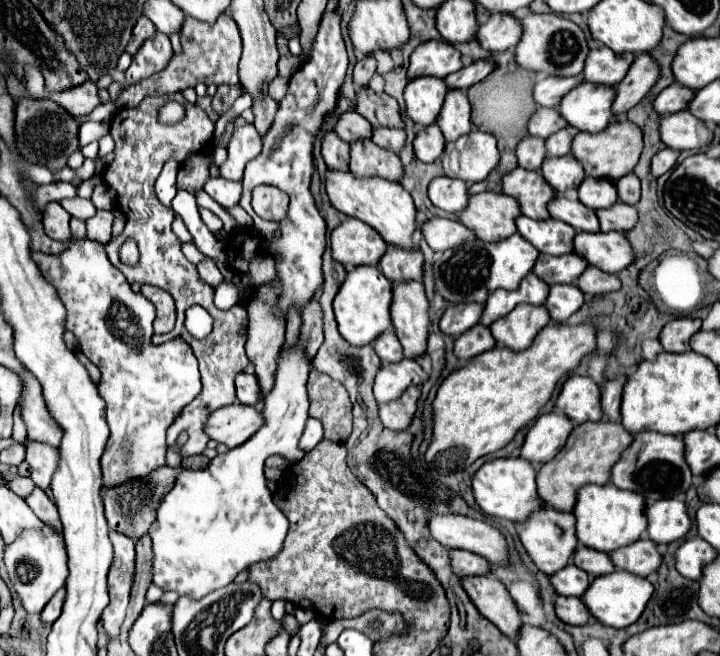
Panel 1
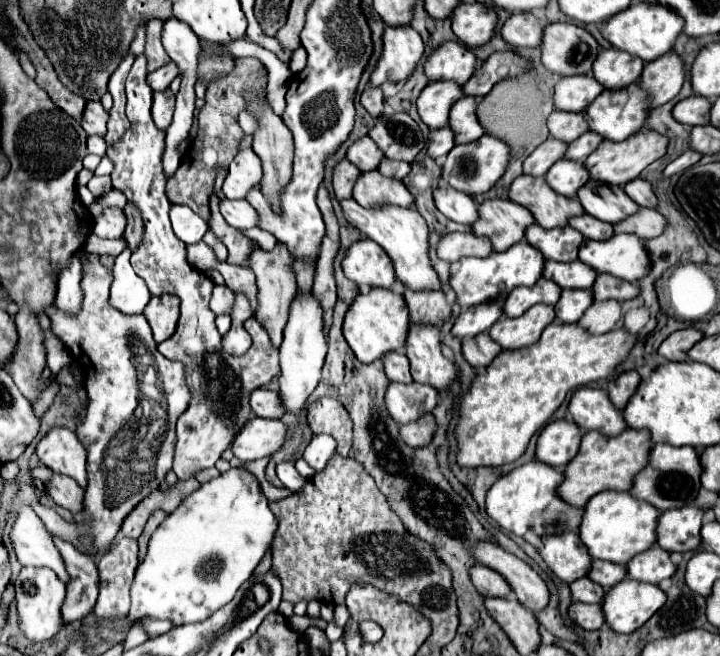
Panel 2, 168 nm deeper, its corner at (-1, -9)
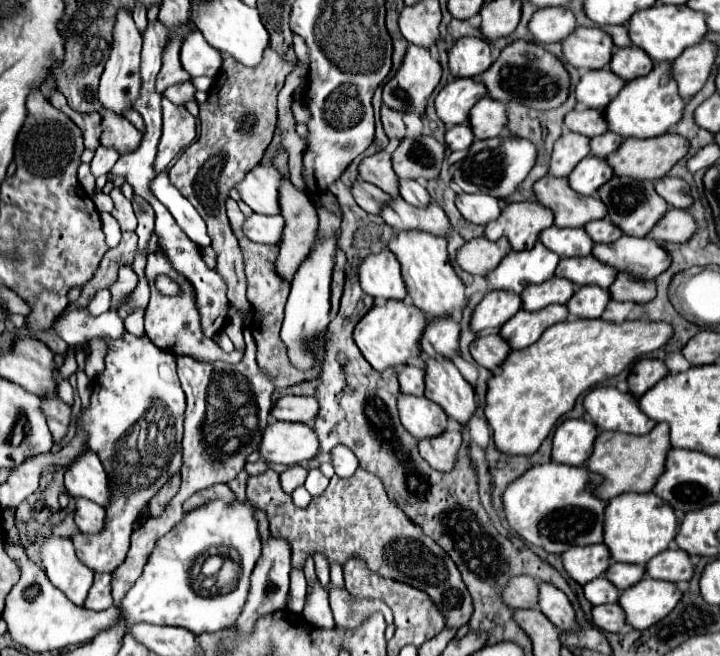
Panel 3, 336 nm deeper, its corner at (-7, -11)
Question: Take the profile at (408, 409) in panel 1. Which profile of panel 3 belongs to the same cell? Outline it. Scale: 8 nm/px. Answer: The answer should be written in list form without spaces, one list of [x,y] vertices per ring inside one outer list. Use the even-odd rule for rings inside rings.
[[[445,431],[435,439],[425,439],[419,443],[421,457],[437,471],[451,471],[457,463],[457,451],[461,447],[459,431]]]

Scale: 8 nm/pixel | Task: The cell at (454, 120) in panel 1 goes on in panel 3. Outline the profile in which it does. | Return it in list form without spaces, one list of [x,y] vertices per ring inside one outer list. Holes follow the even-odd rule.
[[[483,97],[469,113],[469,125],[477,139],[497,137],[507,129],[507,109],[503,101]]]

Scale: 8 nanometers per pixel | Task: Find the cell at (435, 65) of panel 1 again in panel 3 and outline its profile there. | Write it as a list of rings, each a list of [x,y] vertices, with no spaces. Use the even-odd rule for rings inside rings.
[[[463,37],[449,53],[449,69],[453,77],[475,77],[491,67],[491,49],[485,39]]]

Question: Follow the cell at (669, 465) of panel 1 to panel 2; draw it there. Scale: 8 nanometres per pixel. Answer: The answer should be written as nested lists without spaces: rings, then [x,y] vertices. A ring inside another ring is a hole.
[[[657,443],[649,451],[647,465],[635,475],[631,495],[651,503],[659,511],[689,507],[695,505],[695,497],[701,489],[699,477],[701,477],[701,461],[699,461],[699,453],[693,447],[673,447],[673,445]]]

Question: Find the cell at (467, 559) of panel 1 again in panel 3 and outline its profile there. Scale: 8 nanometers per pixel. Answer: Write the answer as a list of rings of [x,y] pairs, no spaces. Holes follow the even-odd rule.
[[[521,575],[513,577],[503,589],[503,601],[511,609],[535,609],[539,607],[539,581]]]

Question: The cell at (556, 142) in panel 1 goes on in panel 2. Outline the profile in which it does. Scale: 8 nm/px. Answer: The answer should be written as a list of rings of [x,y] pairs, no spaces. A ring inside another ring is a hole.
[[[587,131],[583,133],[579,139],[571,141],[567,145],[567,151],[565,151],[565,159],[571,159],[571,161],[585,161],[585,157],[599,145],[603,137],[593,133],[593,131]]]

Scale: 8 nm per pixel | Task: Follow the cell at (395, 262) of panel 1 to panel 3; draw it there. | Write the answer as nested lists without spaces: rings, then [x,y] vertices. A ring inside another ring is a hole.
[[[451,317],[431,319],[421,339],[421,349],[429,357],[453,359],[459,355],[459,323],[455,323]]]

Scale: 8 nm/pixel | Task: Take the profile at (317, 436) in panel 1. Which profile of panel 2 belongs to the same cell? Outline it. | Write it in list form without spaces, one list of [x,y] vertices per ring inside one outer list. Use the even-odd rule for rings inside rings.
[[[313,435],[303,451],[303,459],[317,471],[323,469],[329,457],[335,453],[335,439],[329,435]]]

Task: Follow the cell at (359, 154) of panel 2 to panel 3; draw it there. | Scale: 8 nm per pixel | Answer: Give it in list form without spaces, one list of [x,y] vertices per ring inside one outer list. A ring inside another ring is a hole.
[[[387,151],[363,159],[363,163],[359,165],[359,175],[363,181],[377,185],[393,197],[399,197],[399,177],[391,167],[391,155]]]

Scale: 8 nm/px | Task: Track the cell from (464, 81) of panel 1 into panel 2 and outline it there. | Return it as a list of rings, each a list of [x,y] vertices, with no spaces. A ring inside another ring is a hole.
[[[497,51],[493,53],[481,69],[477,69],[471,79],[461,87],[465,95],[471,97],[483,97],[491,91],[491,87],[507,77],[517,77],[529,69],[529,63],[515,55],[513,51]]]

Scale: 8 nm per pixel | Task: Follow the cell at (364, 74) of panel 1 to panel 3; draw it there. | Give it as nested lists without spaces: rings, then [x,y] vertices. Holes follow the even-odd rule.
[[[381,107],[381,121],[389,141],[401,141],[405,137],[405,125],[403,125],[401,113],[391,111],[389,107]]]

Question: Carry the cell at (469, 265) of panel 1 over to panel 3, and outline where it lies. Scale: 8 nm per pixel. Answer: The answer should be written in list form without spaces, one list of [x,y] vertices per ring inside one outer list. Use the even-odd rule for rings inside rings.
[[[541,241],[529,251],[511,251],[495,271],[487,275],[493,289],[521,293],[527,285],[537,285],[555,275],[561,257],[549,251]]]

